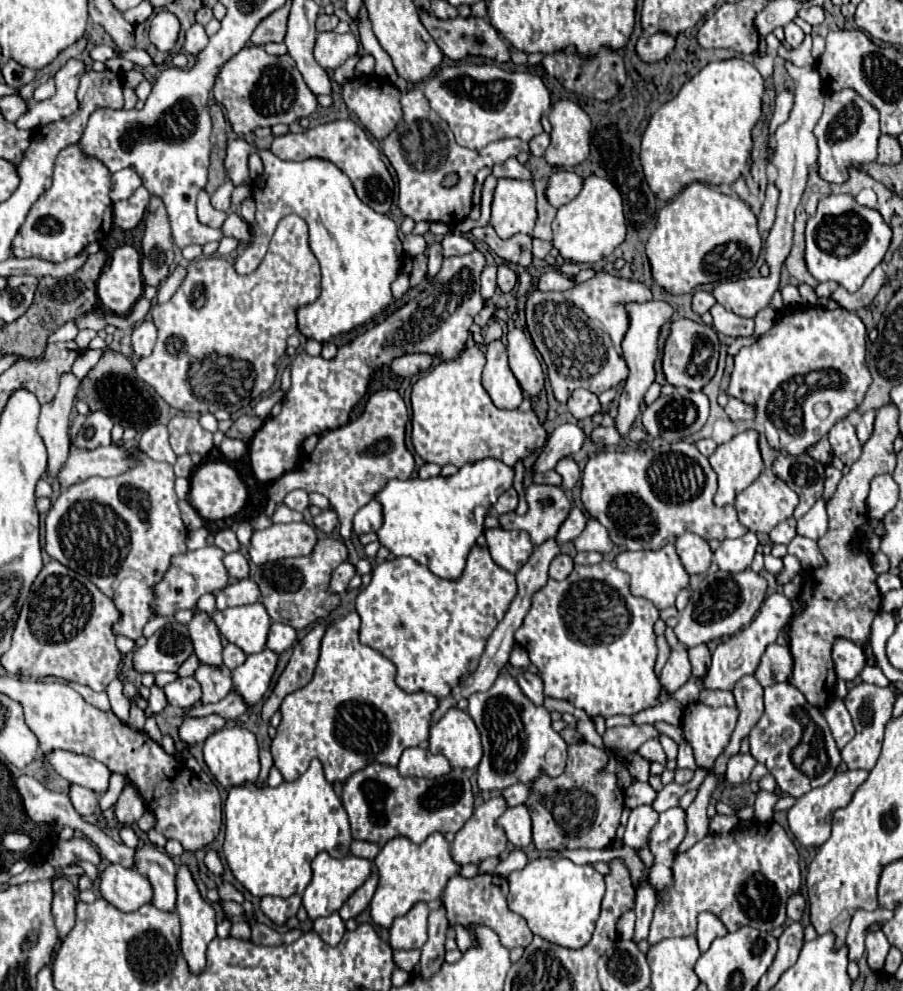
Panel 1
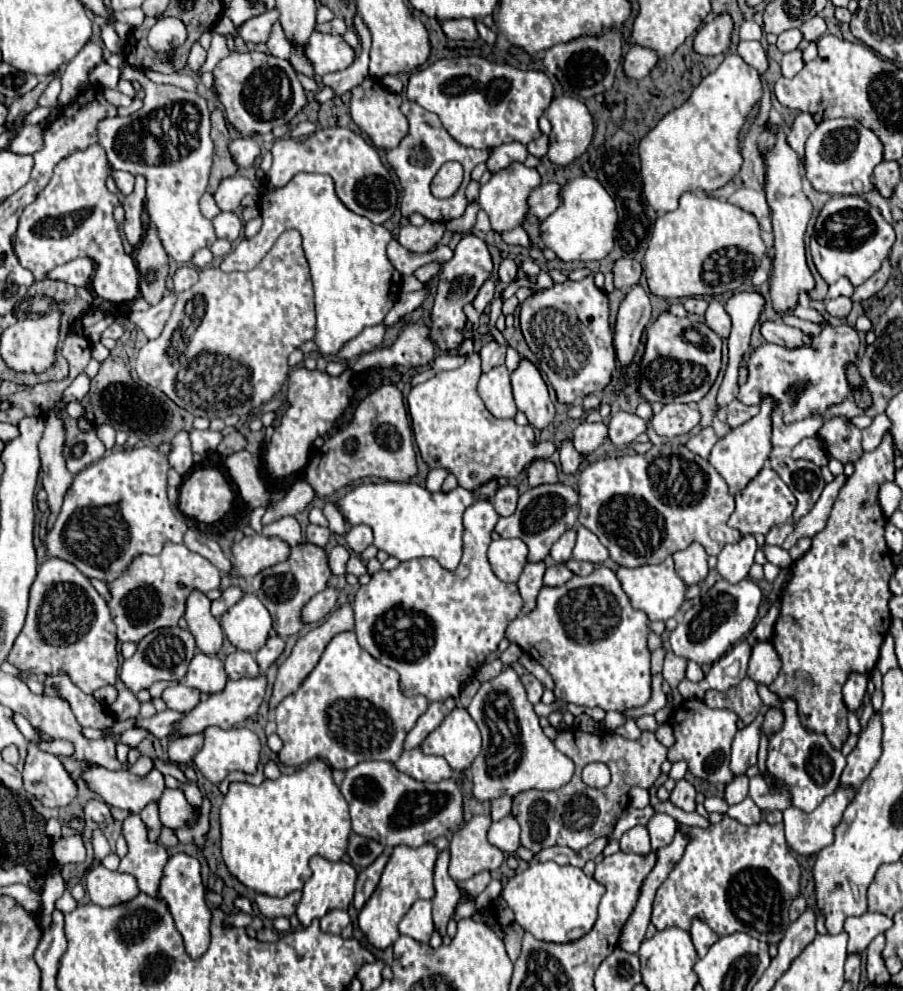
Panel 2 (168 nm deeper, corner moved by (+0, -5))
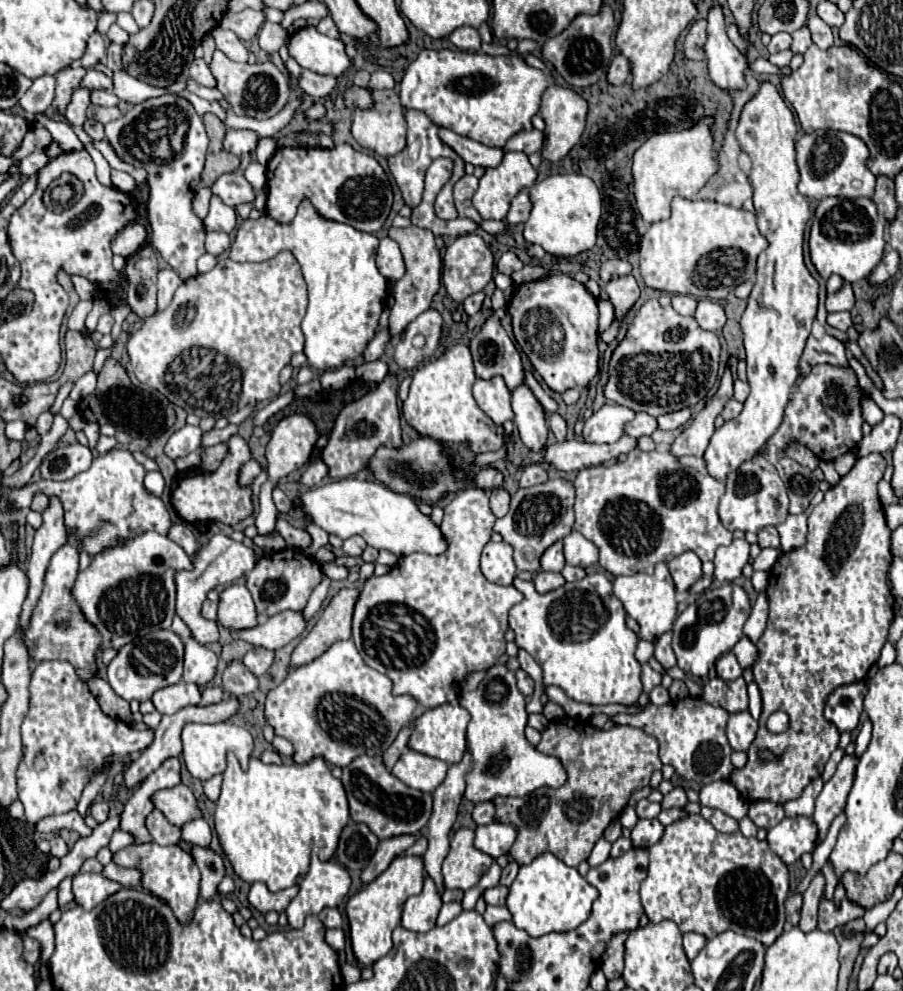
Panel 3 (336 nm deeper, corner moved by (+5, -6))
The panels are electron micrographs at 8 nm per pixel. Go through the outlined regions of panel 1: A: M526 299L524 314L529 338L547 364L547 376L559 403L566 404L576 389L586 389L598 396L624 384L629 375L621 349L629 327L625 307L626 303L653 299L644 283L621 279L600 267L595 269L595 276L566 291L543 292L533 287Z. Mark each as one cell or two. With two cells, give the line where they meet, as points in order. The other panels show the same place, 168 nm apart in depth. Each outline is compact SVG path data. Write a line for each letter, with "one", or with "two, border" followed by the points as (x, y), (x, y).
A: one

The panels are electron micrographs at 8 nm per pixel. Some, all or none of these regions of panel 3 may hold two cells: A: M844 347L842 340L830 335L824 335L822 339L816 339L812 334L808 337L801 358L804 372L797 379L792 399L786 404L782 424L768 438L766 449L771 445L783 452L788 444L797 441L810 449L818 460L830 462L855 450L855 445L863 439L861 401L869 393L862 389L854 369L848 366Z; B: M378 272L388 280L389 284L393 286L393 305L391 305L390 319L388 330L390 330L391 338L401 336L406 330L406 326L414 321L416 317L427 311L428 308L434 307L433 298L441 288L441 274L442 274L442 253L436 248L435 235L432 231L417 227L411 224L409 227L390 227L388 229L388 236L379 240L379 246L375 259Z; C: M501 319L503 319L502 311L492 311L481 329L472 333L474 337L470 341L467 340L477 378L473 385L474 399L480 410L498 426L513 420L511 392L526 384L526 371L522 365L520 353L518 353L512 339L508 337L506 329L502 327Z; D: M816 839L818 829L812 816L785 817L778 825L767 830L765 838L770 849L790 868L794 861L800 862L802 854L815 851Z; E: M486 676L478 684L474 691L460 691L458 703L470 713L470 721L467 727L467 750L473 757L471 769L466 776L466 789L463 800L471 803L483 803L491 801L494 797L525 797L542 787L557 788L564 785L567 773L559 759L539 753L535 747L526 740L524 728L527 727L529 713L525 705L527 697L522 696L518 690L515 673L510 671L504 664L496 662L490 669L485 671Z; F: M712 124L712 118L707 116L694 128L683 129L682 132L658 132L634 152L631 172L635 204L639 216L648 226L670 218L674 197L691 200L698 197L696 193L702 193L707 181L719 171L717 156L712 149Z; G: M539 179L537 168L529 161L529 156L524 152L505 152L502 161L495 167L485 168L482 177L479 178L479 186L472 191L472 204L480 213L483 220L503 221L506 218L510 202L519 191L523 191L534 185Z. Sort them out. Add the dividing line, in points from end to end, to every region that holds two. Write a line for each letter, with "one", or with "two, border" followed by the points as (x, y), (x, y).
A: two, border (847, 366), (818, 363), (810, 365), (804, 371)
B: two, border (388, 236), (398, 246), (405, 267), (403, 275), (392, 285)
C: two, border (477, 378), (488, 379), (498, 375), (511, 391)
D: one
E: one
F: one
G: one

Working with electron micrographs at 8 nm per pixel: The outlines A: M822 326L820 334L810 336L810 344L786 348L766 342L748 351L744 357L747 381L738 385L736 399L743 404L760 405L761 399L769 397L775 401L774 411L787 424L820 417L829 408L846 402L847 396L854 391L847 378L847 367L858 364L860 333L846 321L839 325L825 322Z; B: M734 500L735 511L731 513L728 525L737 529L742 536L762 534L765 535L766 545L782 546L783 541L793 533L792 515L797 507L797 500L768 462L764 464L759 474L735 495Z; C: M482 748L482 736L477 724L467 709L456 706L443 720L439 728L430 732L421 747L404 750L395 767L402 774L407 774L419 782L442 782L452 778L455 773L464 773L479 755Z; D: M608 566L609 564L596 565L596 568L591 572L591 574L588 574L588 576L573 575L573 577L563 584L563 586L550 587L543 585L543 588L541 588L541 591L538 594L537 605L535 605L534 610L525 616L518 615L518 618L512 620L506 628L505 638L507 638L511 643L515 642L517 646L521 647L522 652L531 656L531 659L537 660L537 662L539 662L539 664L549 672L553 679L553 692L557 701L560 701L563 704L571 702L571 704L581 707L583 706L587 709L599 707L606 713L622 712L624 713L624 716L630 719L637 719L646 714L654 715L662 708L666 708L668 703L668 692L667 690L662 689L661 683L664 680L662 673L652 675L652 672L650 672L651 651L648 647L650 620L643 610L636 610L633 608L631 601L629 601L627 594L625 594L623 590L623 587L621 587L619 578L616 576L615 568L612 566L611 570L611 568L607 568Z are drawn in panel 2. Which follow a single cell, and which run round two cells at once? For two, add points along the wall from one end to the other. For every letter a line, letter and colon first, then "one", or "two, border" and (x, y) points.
A: one
B: two, border (791, 519), (789, 518), (783, 523), (774, 525), (765, 535)
C: two, border (420, 747), (427, 754), (440, 755), (455, 772)
D: two, border (652, 675), (650, 698), (642, 705), (633, 707), (624, 713)

